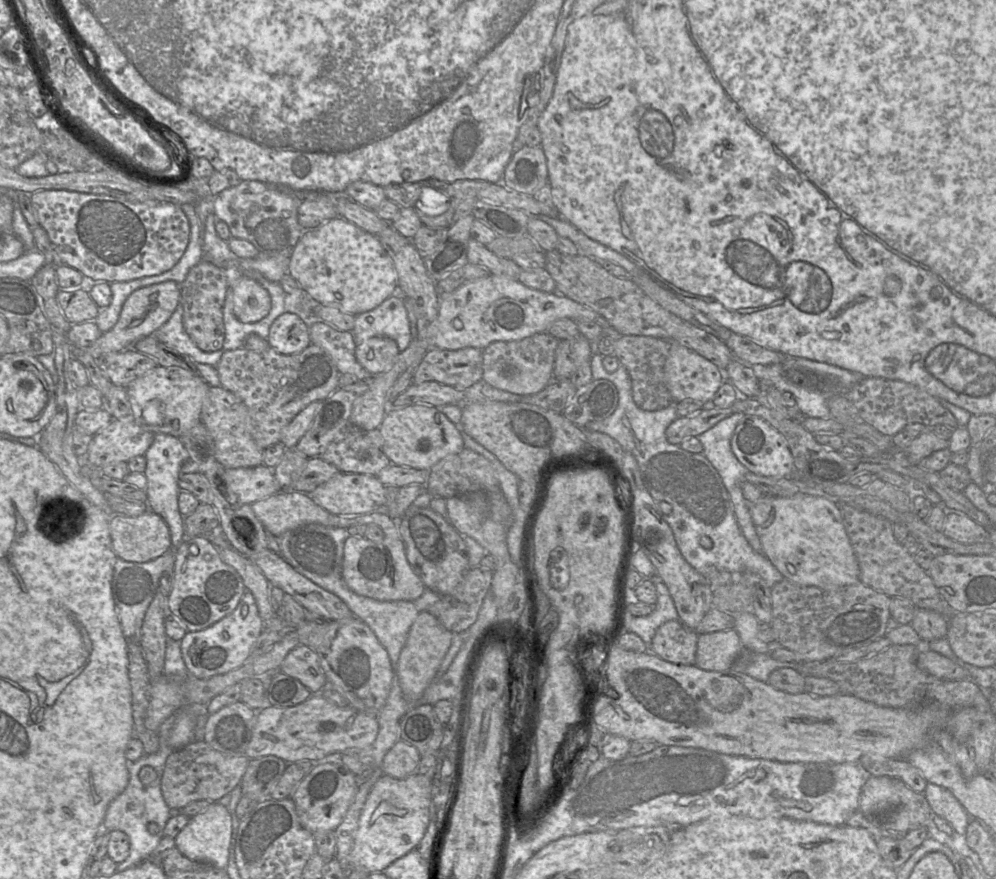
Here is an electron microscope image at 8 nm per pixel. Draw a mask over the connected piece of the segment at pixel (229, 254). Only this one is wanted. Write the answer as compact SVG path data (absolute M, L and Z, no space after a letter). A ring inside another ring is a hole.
M208 214L203 227L203 260L207 260L218 267L223 267L229 275L229 288L233 279L242 276L239 268L235 267L239 259L230 249L228 241L219 237L216 232L216 215Z

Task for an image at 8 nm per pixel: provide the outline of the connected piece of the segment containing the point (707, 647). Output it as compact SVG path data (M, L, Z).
M735 630L698 635L695 665L706 671L725 672L732 668L742 652Z

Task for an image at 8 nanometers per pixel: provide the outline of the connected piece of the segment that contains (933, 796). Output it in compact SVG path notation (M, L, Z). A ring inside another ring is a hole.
M928 783L923 794L936 816L946 820L957 833L965 835L967 826L973 818L949 790Z

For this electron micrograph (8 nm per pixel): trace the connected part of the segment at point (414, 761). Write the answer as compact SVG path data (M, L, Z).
M400 739L385 754L381 763L381 770L383 774L403 779L416 771L421 758L417 748Z

